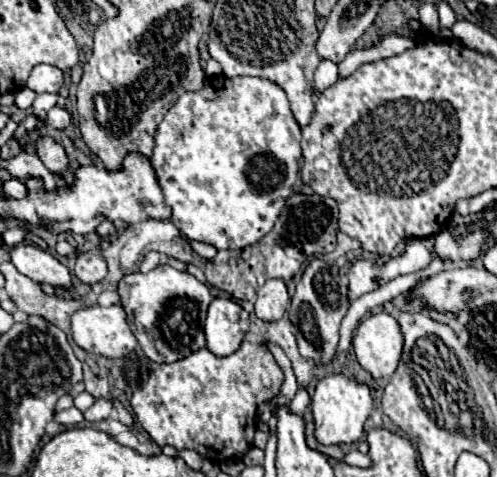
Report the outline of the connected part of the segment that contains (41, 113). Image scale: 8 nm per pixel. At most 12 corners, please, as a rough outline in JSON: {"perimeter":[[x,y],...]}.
{"perimeter":[[43,93],[33,102],[39,116],[37,128],[43,126],[45,114],[57,104],[59,94]]}

